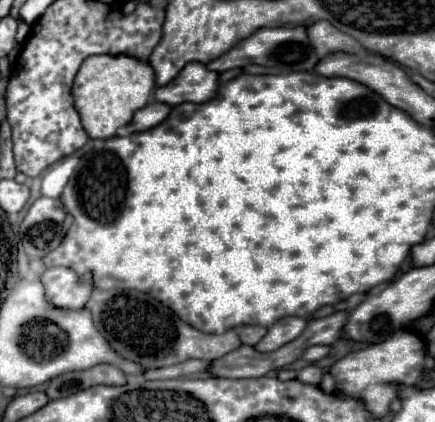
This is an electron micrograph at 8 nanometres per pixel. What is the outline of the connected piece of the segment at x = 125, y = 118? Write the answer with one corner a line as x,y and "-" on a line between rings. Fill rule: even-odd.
127,53
119,55
91,55
83,61
75,85
75,107
81,115
81,123
91,139
109,139
119,127
127,125
133,113
147,105
155,87
155,71
149,63
135,59

